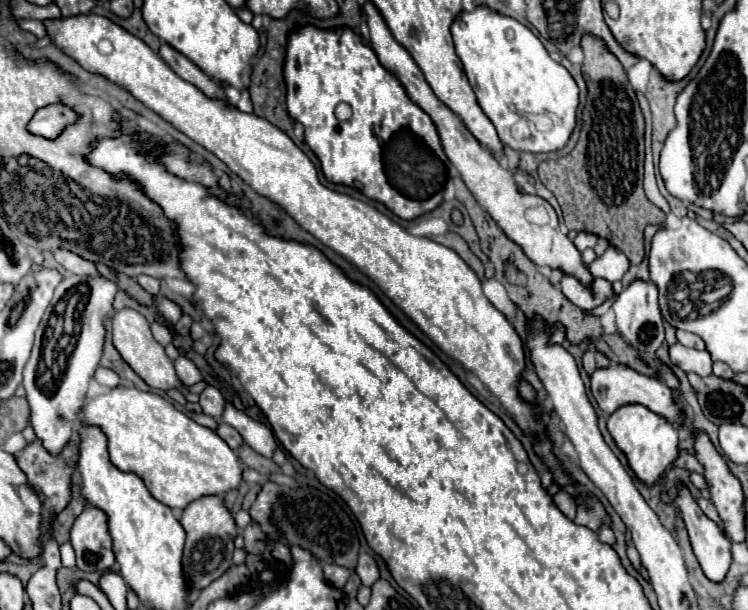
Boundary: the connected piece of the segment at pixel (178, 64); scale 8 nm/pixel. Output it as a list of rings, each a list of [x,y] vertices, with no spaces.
[[[160,44],[160,58],[184,80],[196,84],[198,88],[204,88],[204,92],[208,92],[208,96],[224,96],[222,88],[218,84],[214,84],[194,62],[190,62],[184,54],[180,54],[178,50],[174,50],[170,44]]]

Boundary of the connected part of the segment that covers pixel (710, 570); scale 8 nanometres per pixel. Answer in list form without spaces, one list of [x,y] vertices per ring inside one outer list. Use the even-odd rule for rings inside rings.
[[[680,486],[676,506],[684,518],[684,524],[690,534],[690,542],[694,548],[694,554],[706,574],[712,582],[724,582],[730,564],[732,564],[732,552],[730,542],[720,536],[720,528],[716,528],[716,522],[708,520],[696,500],[690,496],[690,492]]]

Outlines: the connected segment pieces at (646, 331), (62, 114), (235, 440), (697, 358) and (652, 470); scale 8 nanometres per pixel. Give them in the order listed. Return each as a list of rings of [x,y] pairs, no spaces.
[[[632,280],[616,298],[614,302],[614,312],[616,312],[616,322],[618,322],[618,332],[622,334],[624,340],[630,342],[630,346],[644,356],[652,356],[656,348],[664,342],[664,320],[660,314],[658,306],[658,288],[650,280]]]
[[[52,104],[36,112],[36,116],[28,124],[28,130],[44,138],[56,138],[68,124],[74,124],[76,120],[78,120],[76,112],[64,108],[62,104]]]
[[[218,424],[218,430],[216,430],[216,434],[236,452],[242,444],[244,444],[244,440],[242,440],[242,436],[232,428],[232,426],[228,426],[228,424]]]
[[[682,344],[670,346],[670,360],[672,364],[680,366],[684,372],[696,372],[698,376],[712,374],[712,360],[708,350],[694,350]]]
[[[624,404],[608,416],[608,432],[644,484],[654,484],[678,456],[678,428],[642,404]]]

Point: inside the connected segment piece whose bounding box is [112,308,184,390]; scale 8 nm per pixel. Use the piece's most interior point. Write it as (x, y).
(131, 336)

